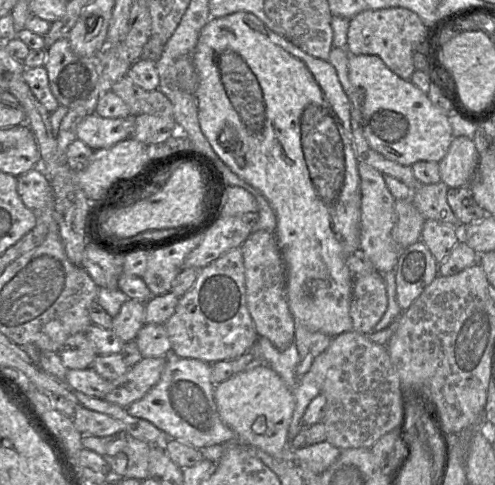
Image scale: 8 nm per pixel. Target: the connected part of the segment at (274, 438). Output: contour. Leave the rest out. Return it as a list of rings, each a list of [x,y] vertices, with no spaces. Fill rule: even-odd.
[[[255,357],[245,370],[217,384],[214,398],[222,422],[234,431],[239,442],[255,446],[278,460],[294,461],[295,450],[289,446],[288,428],[295,399],[270,366]]]

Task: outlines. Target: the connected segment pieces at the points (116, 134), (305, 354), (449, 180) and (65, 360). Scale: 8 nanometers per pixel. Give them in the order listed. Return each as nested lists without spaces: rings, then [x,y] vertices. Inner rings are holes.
[[[96,113],[88,114],[77,127],[77,139],[93,151],[109,148],[118,142],[133,138],[136,116],[103,118]]]
[[[295,323],[294,343],[300,357],[300,362],[295,368],[298,375],[303,375],[309,370],[313,359],[329,347],[332,338],[327,334]]]
[[[466,136],[454,137],[447,154],[439,162],[441,181],[449,188],[469,185],[479,162],[474,142]]]
[[[85,332],[69,336],[57,353],[66,369],[90,368],[98,356],[94,344]]]

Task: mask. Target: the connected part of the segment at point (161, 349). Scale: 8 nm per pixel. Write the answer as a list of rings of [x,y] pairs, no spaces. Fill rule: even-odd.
[[[145,323],[134,340],[143,358],[171,356],[171,343],[164,324]]]

